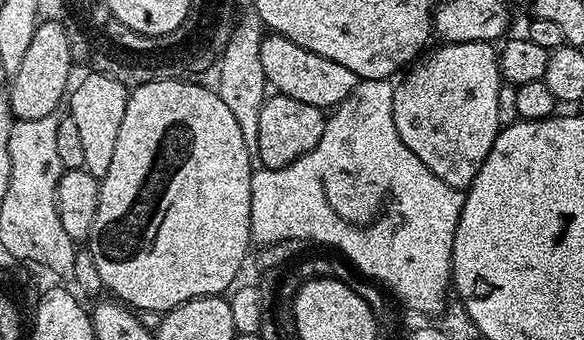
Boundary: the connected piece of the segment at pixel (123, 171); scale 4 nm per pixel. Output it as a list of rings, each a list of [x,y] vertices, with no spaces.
[[[147,80],[137,88],[131,89],[126,115],[122,118],[122,126],[118,129],[118,143],[114,146],[114,159],[110,161],[110,170],[106,170],[104,179],[100,181],[98,194],[98,210],[96,221],[86,241],[86,251],[92,256],[93,264],[101,276],[105,289],[113,292],[117,301],[123,302],[129,309],[163,314],[179,304],[190,302],[203,296],[219,296],[232,288],[234,276],[242,264],[242,260],[250,254],[248,244],[253,243],[252,223],[250,222],[250,194],[252,193],[252,173],[250,154],[246,154],[246,138],[242,138],[242,130],[234,114],[226,107],[226,102],[211,87],[203,88],[198,82],[184,80]]]

